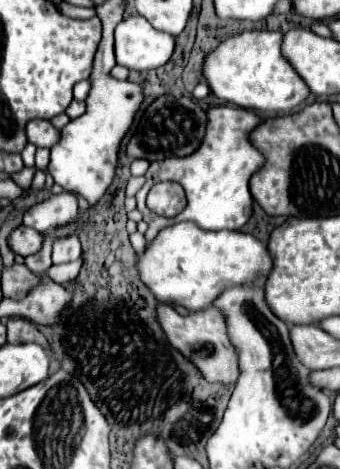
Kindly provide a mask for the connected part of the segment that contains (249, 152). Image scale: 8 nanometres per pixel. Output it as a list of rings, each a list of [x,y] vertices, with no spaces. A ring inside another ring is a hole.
[[[218,106],[208,110],[208,128],[206,138],[202,140],[202,146],[186,156],[186,158],[166,158],[162,162],[152,162],[146,172],[146,182],[138,190],[138,210],[144,216],[144,222],[148,224],[146,240],[152,242],[156,238],[156,232],[174,226],[178,222],[194,222],[202,230],[218,230],[216,226],[224,226],[224,230],[240,230],[250,214],[252,214],[252,194],[248,190],[250,176],[264,164],[262,154],[248,142],[248,132],[256,128],[262,120],[244,108],[232,108],[232,106]],[[174,180],[186,190],[188,206],[174,218],[162,218],[156,216],[146,208],[146,194],[156,182]]]

